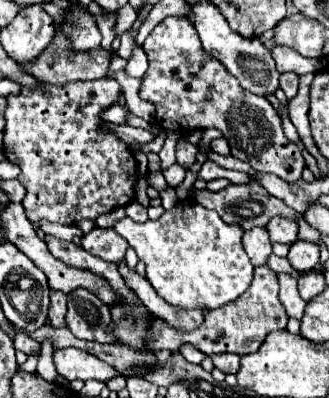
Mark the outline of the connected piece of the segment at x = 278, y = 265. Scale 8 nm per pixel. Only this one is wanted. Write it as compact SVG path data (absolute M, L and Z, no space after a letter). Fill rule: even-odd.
M271 254L271 256L267 258L267 266L269 266L273 272L277 272L277 274L281 274L281 272L289 272L289 274L293 274L293 278L299 278L299 276L301 276L297 270L289 268L287 258L279 258L279 256L275 256L275 254Z

